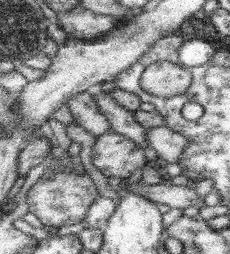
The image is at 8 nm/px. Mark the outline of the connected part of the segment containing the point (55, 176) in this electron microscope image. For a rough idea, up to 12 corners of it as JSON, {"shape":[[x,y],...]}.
{"shape":[[46,169],[26,201],[46,227],[84,221],[100,193],[87,174]]}

